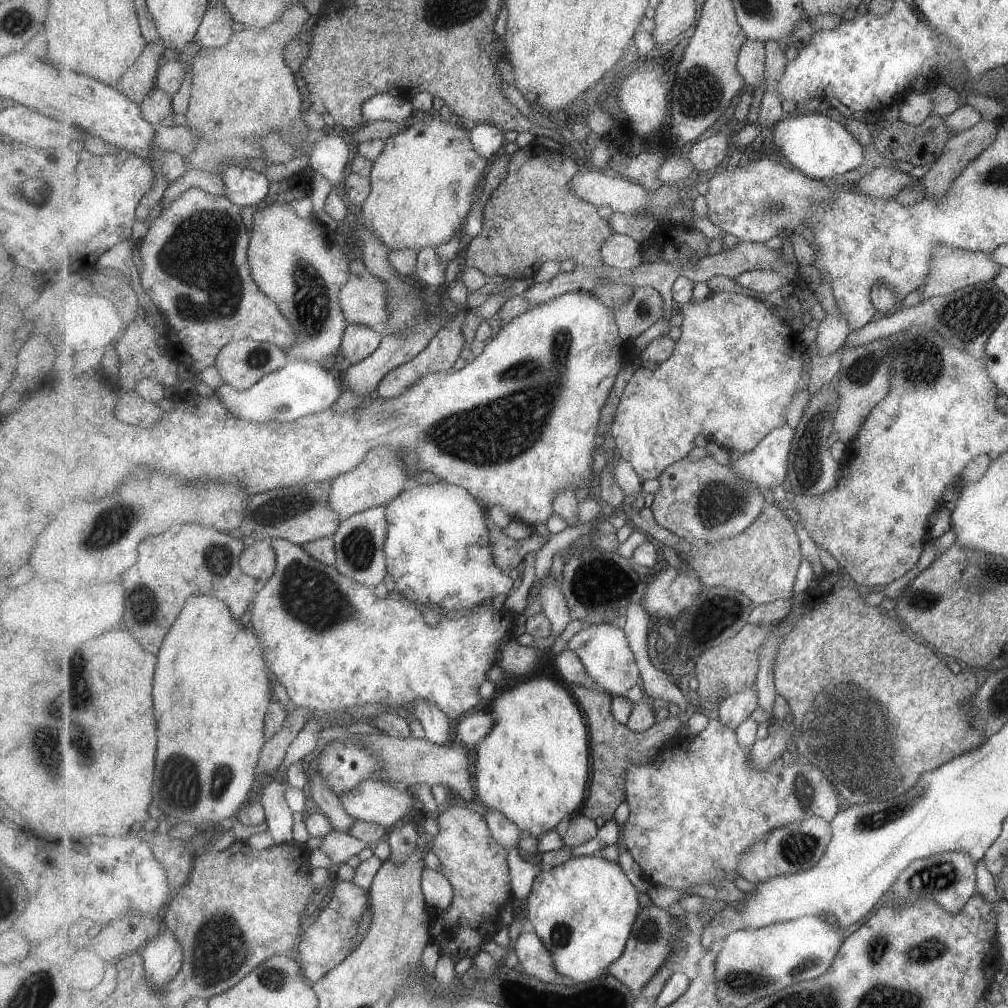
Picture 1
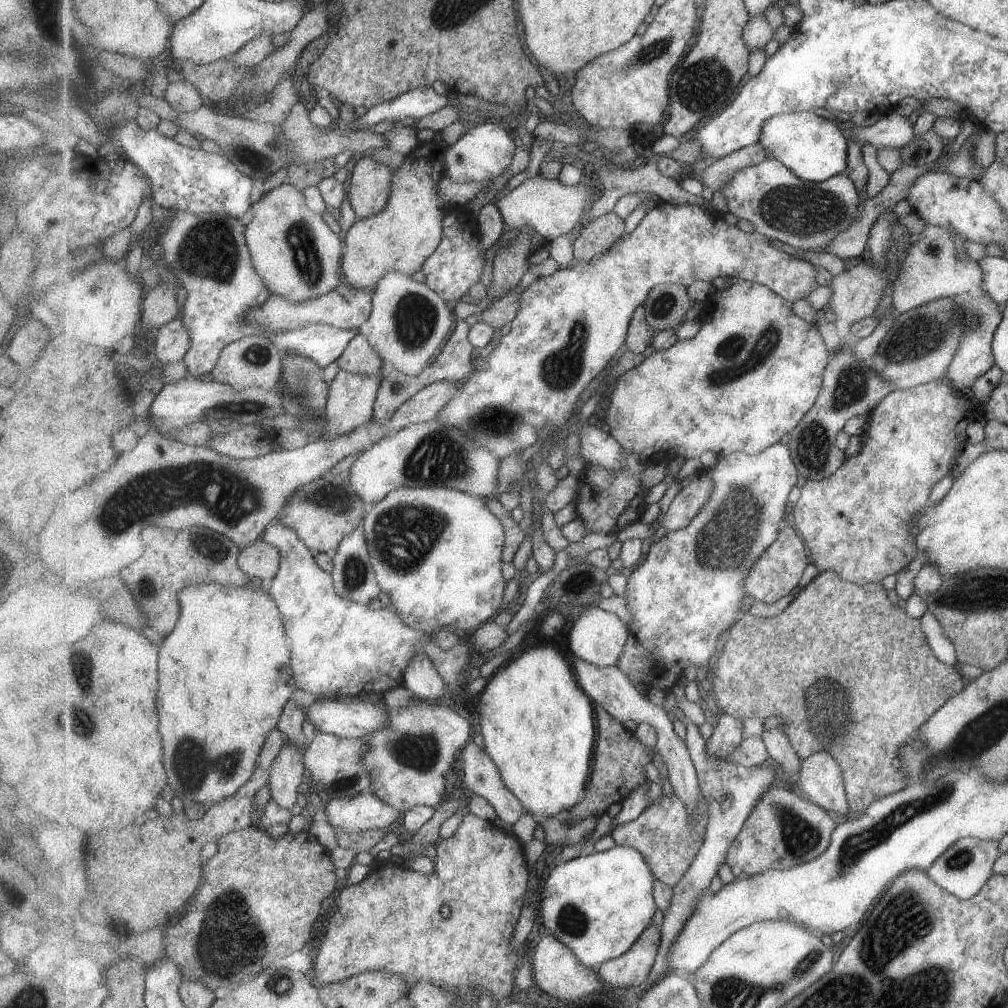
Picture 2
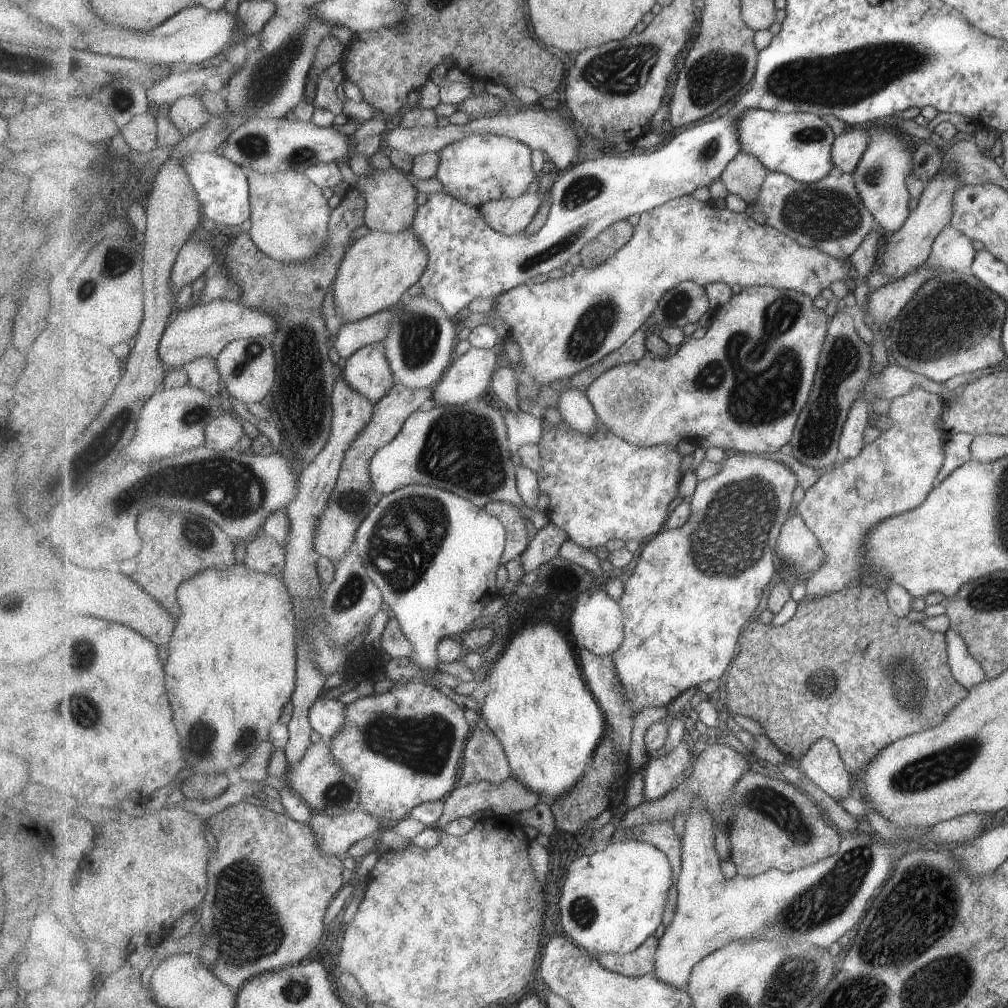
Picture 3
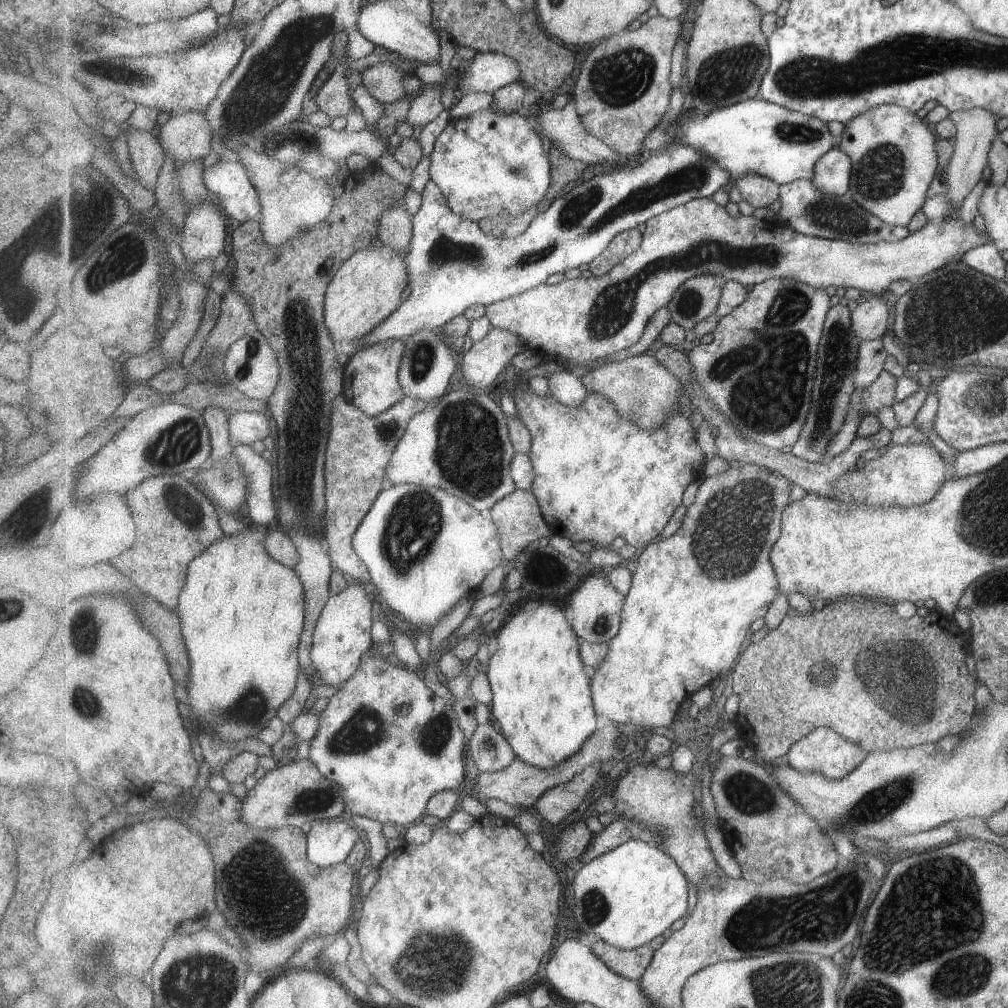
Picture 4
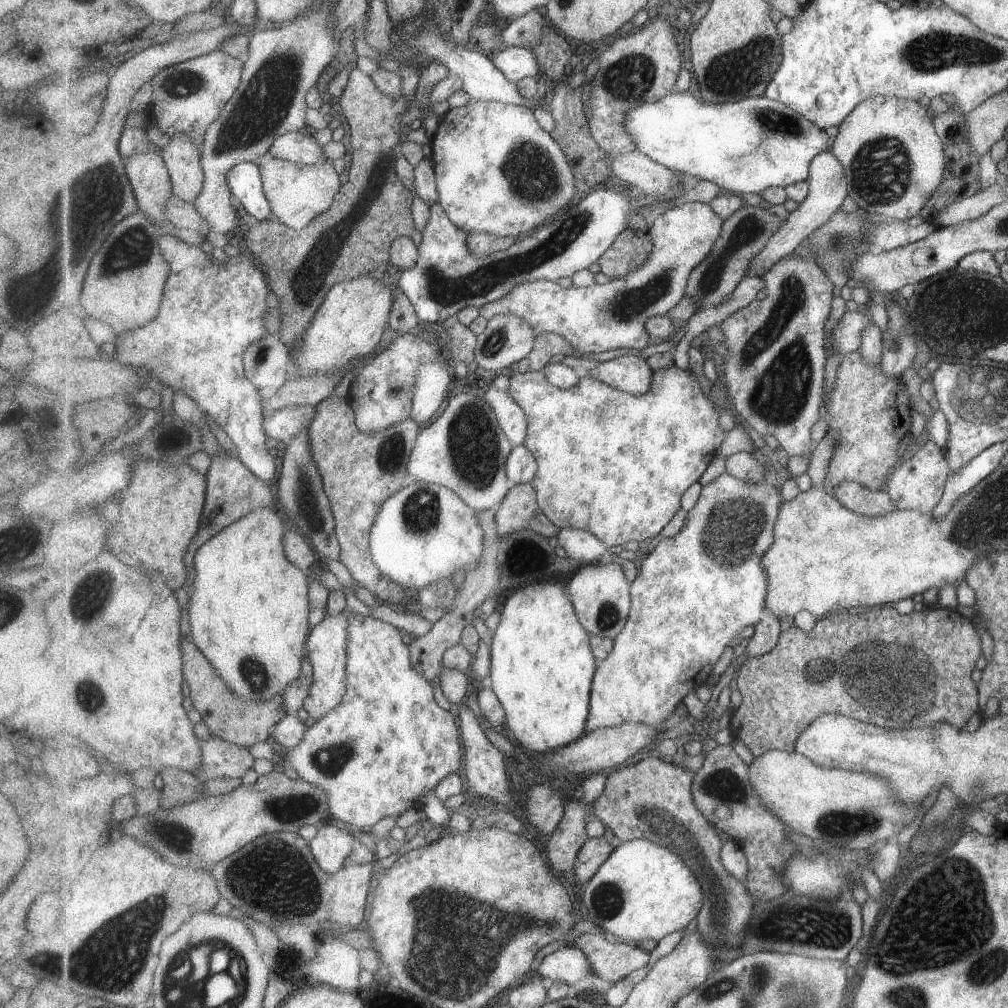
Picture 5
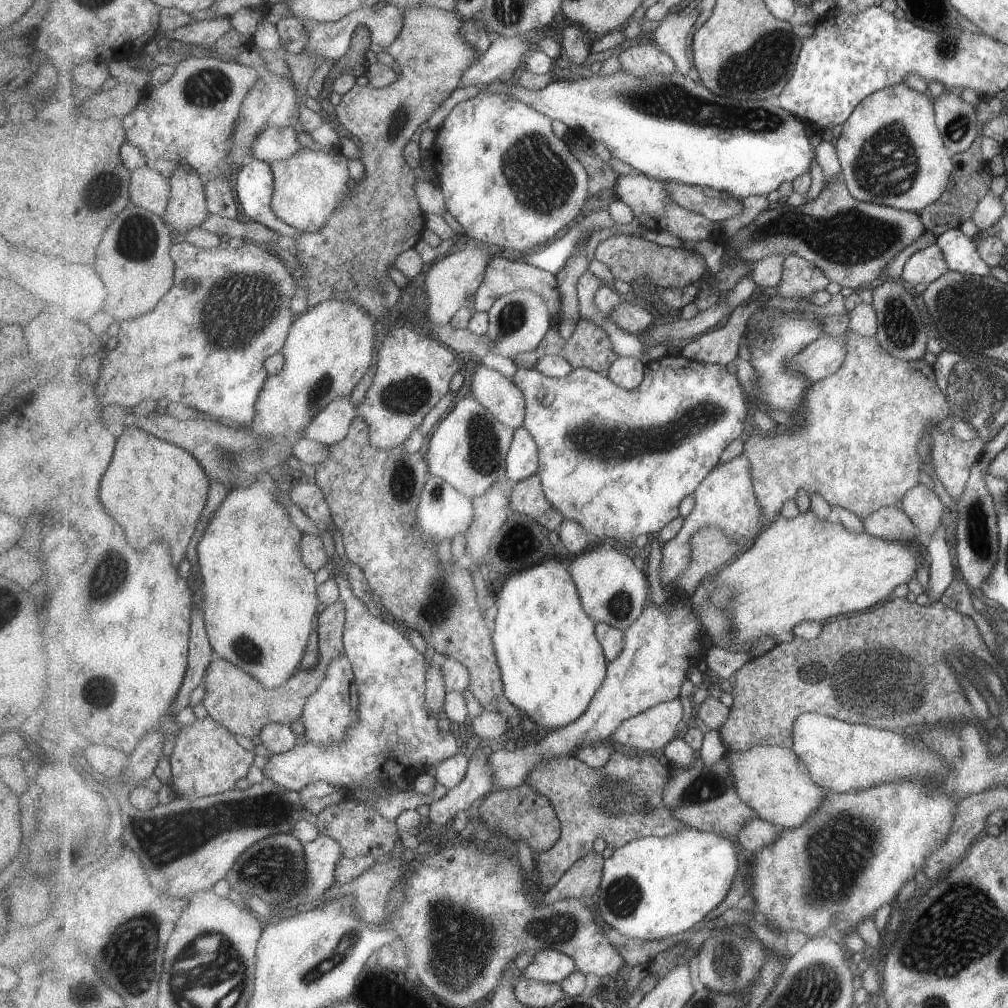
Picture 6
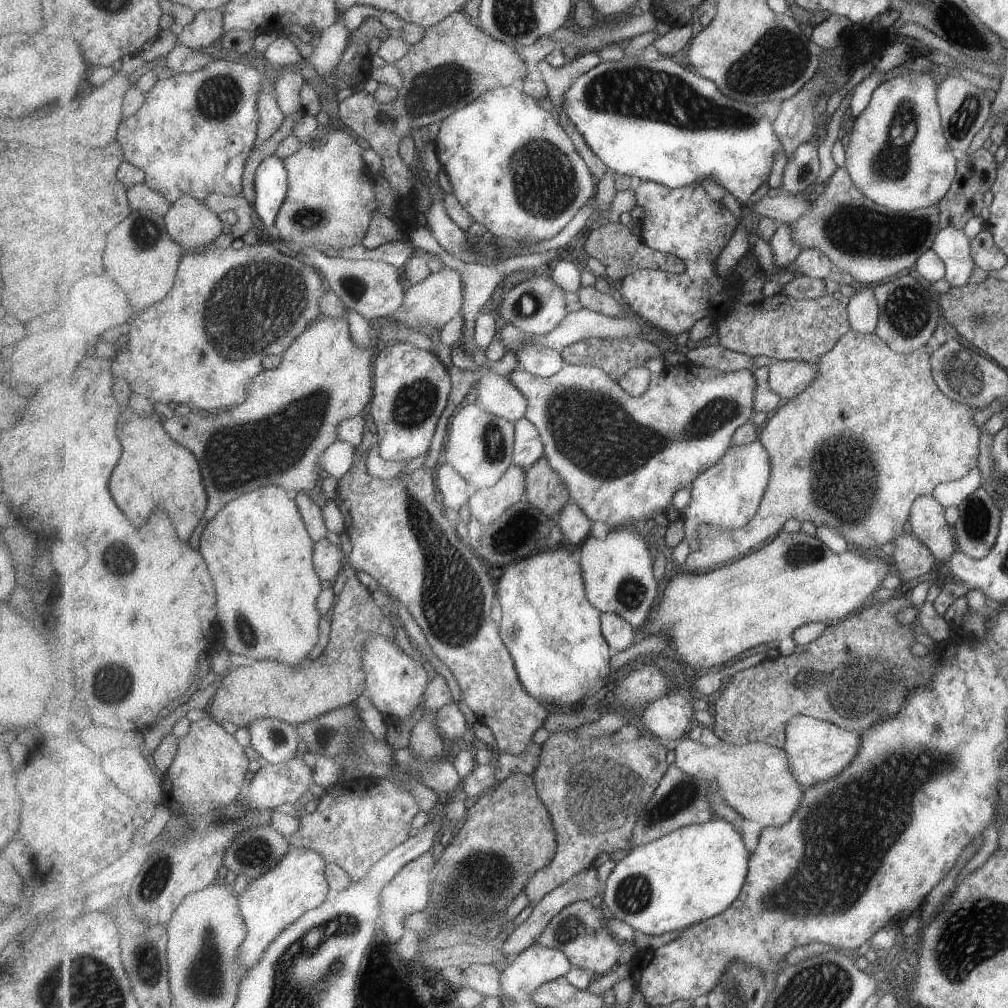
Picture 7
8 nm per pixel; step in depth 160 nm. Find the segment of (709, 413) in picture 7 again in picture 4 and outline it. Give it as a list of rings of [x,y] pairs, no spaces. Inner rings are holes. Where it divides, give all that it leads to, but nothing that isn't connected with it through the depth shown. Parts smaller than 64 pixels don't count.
[[[526,383],[512,392],[518,414],[532,432],[528,455],[532,458],[536,477],[531,490],[552,528],[550,535],[565,536],[573,542],[589,541],[596,547],[607,548],[620,536],[639,550],[660,538],[677,508],[683,504],[685,488],[700,477],[707,464],[705,451],[699,446],[695,428],[691,426],[691,416],[677,413],[666,422],[665,429],[645,430],[622,417],[614,402],[602,394],[589,393],[584,405],[573,408],[561,404],[551,393],[537,396]]]

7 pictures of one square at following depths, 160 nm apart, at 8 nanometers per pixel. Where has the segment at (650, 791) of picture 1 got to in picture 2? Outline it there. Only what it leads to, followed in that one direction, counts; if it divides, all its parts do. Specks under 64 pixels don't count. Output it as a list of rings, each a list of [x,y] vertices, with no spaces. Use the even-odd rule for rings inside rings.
[[[819,751],[812,754],[802,762],[802,770],[795,779],[798,789],[795,790],[804,797],[809,797],[819,806],[837,817],[850,815],[850,804],[844,781],[844,772],[837,759],[827,751]],[[674,791],[673,798],[662,796],[651,803],[639,818],[617,825],[611,832],[615,844],[635,847],[640,850],[651,865],[656,878],[674,887],[681,882],[685,873],[703,846],[710,817],[709,805],[704,794],[698,803],[698,814],[691,815],[683,799]]]

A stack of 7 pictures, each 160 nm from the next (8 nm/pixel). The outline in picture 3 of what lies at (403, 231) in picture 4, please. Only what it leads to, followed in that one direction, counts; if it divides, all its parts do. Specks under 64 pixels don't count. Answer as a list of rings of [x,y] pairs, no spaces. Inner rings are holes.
[[[340,159],[337,166],[341,168],[343,174],[343,181],[345,181],[350,188],[360,190],[367,199],[366,206],[366,226],[370,231],[379,231],[382,233],[402,233],[414,224],[419,206],[417,205],[417,190],[411,184],[411,180],[393,170],[375,170],[369,175],[356,176],[352,173],[349,166]]]

